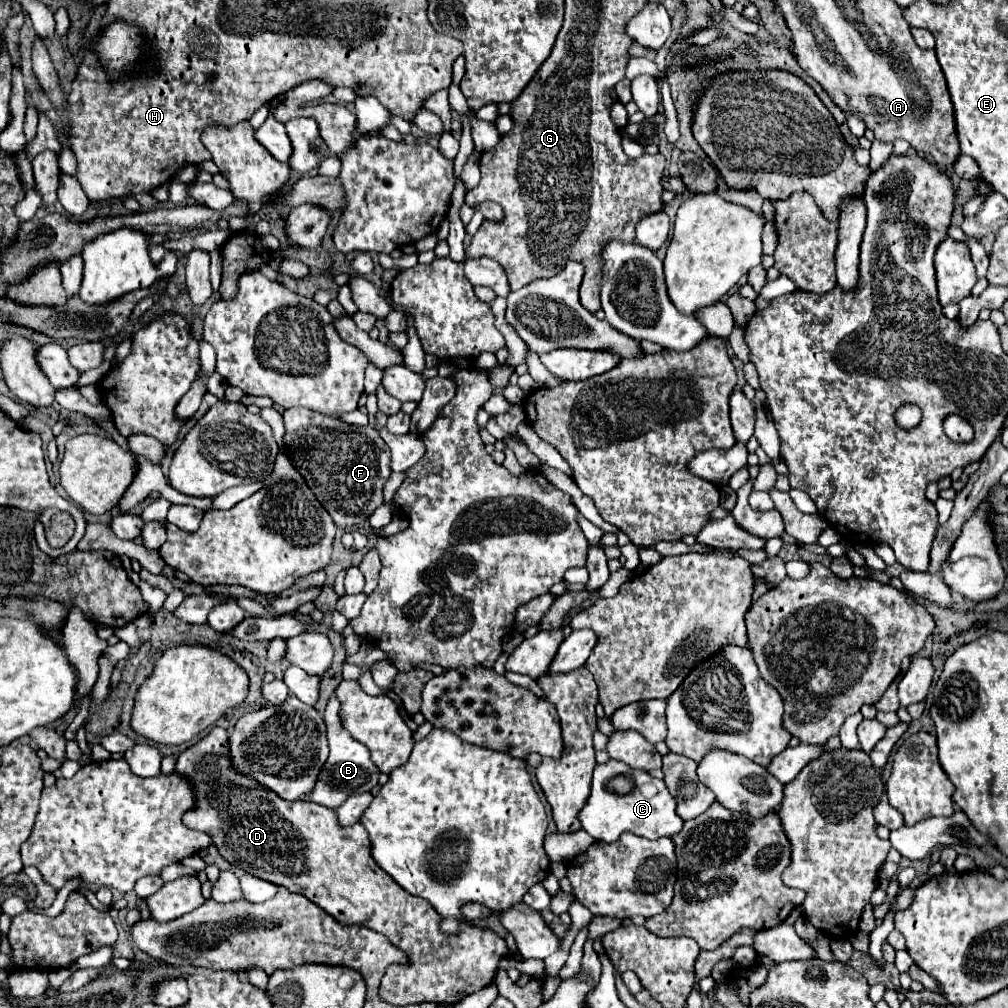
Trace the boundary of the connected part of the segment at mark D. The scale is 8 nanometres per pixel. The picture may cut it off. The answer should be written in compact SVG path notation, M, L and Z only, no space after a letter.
M212 728L202 740L192 744L178 756L176 772L188 776L194 782L198 798L198 806L194 808L194 812L188 812L184 816L184 824L188 828L210 834L222 858L236 868L272 884L280 884L290 892L302 894L318 904L332 918L336 918L340 924L366 926L378 934L384 934L396 948L400 948L406 954L406 962L390 964L386 968L378 992L386 1004L456 1004L464 996L470 996L494 982L500 962L504 958L510 958L510 950L502 936L498 936L490 928L474 926L466 918L462 918L462 924L458 924L458 934L444 934L440 928L442 916L434 910L434 906L428 900L412 896L410 892L402 892L402 888L398 888L398 884L394 884L394 880L390 880L390 876L382 872L382 868L378 868L370 854L368 832L362 824L344 828L340 826L336 812L330 808L322 808L320 804L306 804L302 800L286 802L274 796L274 792L266 792L266 788L262 788L260 784L254 784L254 780L238 776L230 768L226 736L228 734L224 728Z

